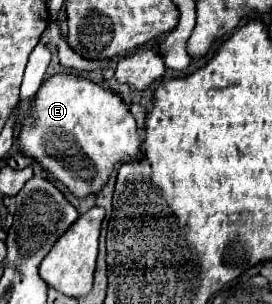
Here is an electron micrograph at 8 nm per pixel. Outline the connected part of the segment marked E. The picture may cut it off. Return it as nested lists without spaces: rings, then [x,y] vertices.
[[[59,72],[49,76],[37,90],[29,116],[17,136],[19,152],[41,164],[45,174],[61,182],[73,196],[97,194],[115,164],[139,156],[141,138],[135,118],[117,92],[111,92],[89,78]]]

